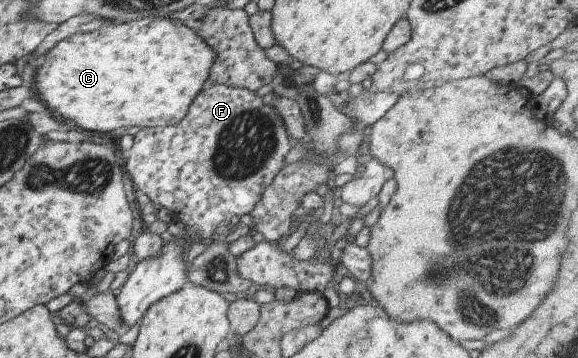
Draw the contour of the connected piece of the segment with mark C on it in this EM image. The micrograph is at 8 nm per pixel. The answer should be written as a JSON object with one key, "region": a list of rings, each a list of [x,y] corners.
{"region":[[[146,16],[129,22],[106,23],[91,32],[75,33],[57,41],[34,64],[30,84],[35,98],[60,120],[72,121],[85,134],[115,136],[118,129],[173,126],[180,121],[194,96],[206,87],[214,56],[213,49],[182,22]]]}

